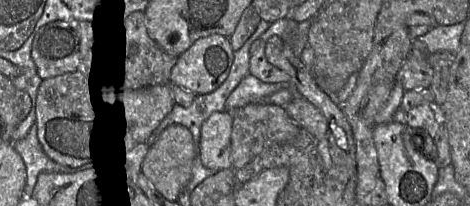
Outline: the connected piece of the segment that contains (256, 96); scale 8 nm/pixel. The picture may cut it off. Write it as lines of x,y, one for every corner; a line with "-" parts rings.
248,74
240,81
227,98
225,111
237,110
249,103
261,102
266,97
283,89
290,90
293,99
301,97
292,82
263,83
251,74

